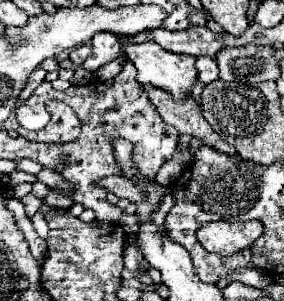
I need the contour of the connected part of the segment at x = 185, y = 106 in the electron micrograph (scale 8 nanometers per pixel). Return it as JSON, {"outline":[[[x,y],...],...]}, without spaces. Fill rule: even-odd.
{"outline":[[[145,87],[151,103],[157,107],[161,119],[169,125],[173,125],[179,135],[189,135],[189,137],[197,137],[201,139],[205,145],[229,153],[229,155],[237,155],[237,151],[233,149],[233,145],[225,143],[221,137],[213,129],[211,125],[203,119],[197,103],[193,101],[193,97],[185,99],[185,101],[175,101],[169,93],[165,93],[163,89],[157,87]]]}

